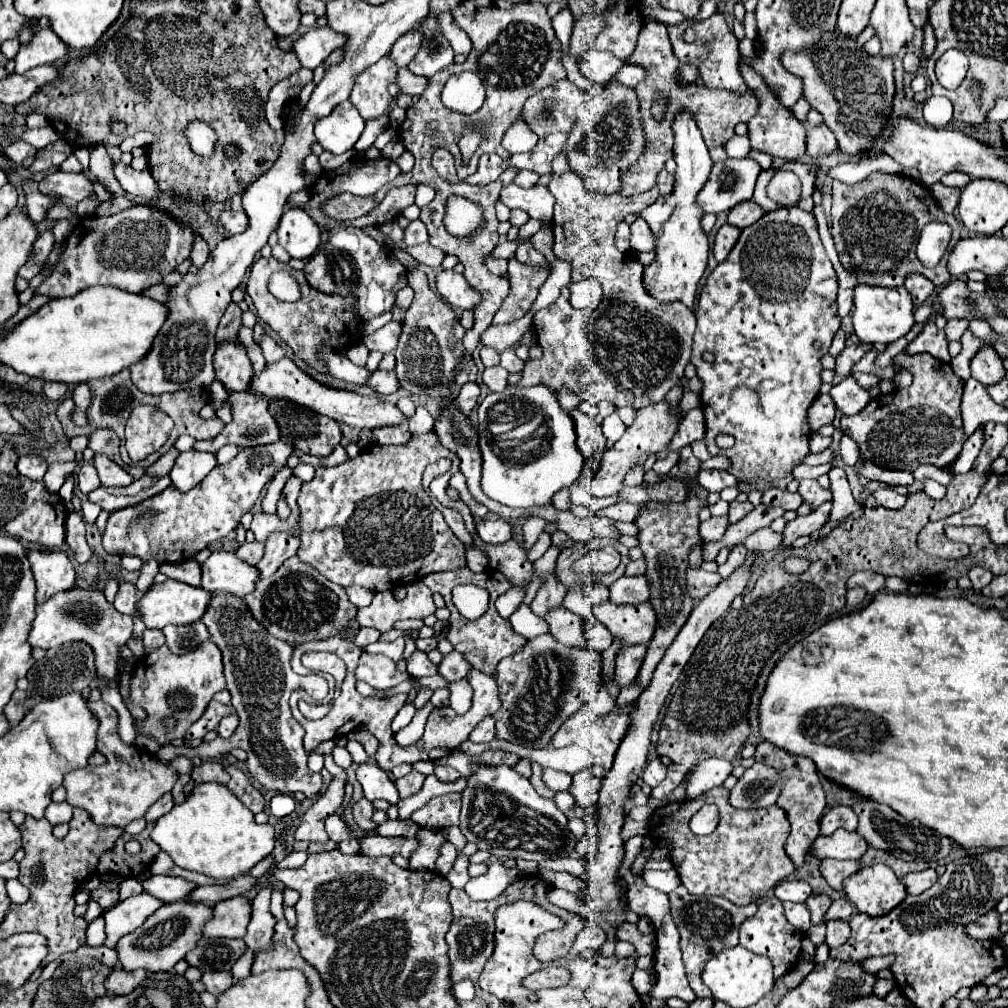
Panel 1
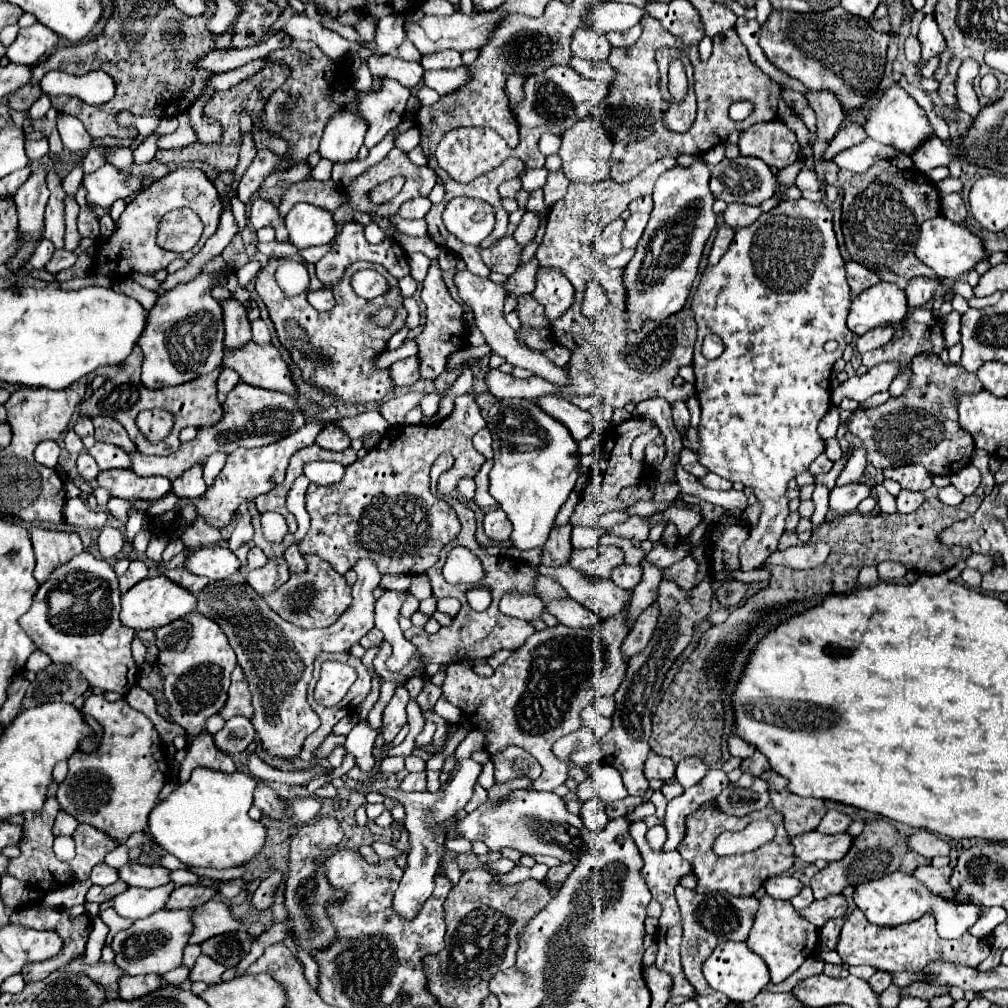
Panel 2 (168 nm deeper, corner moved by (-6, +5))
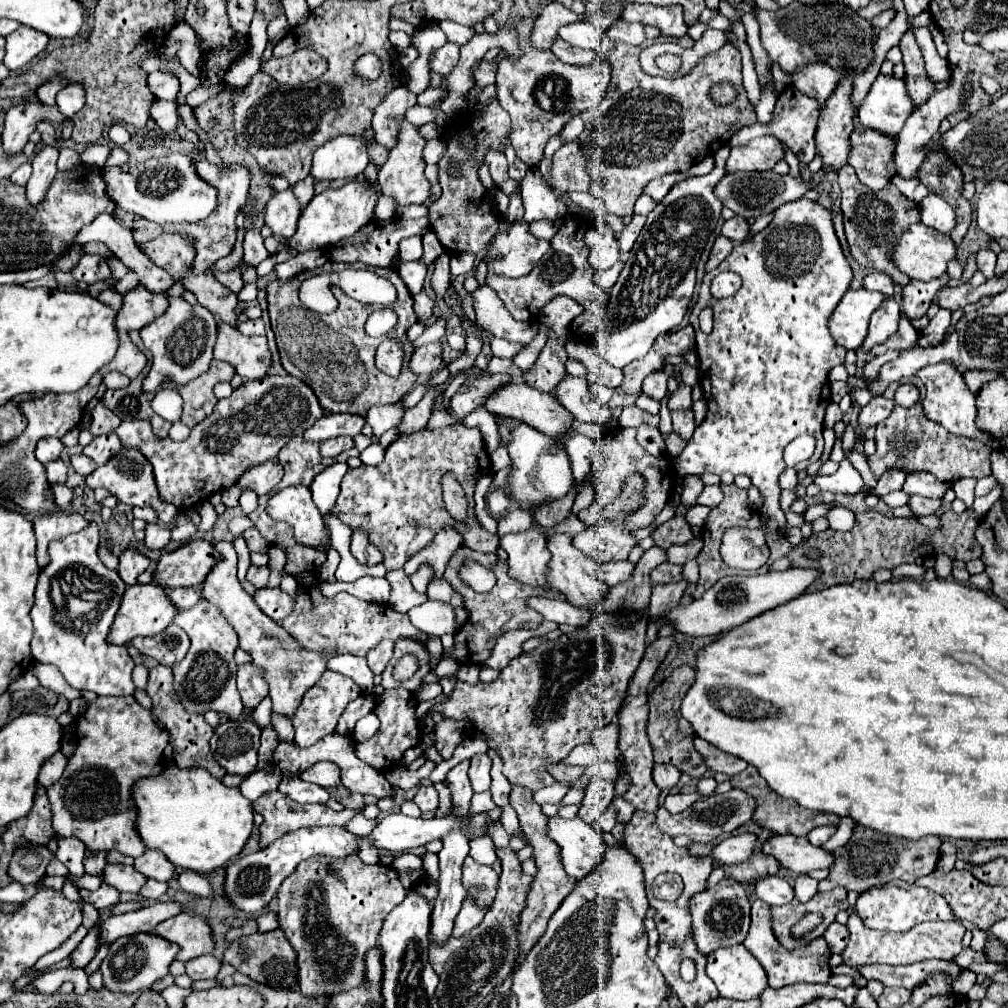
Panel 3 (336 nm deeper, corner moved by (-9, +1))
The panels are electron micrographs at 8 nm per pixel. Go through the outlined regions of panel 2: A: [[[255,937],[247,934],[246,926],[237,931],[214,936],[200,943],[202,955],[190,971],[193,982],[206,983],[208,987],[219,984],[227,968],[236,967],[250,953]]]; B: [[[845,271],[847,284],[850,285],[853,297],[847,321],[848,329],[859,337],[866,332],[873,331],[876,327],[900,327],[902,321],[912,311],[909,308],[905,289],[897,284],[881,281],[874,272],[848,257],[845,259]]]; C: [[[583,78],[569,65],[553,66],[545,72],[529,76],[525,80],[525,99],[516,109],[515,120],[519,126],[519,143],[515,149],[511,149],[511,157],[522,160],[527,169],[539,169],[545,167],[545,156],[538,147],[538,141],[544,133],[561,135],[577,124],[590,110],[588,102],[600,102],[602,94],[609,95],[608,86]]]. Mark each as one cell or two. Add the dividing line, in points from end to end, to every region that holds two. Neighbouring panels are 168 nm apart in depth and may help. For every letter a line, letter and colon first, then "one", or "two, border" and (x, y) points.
A: two, border (202, 954), (204, 953), (210, 958), (217, 960), (226, 968)
B: two, border (880, 281), (870, 285), (853, 297)
C: one

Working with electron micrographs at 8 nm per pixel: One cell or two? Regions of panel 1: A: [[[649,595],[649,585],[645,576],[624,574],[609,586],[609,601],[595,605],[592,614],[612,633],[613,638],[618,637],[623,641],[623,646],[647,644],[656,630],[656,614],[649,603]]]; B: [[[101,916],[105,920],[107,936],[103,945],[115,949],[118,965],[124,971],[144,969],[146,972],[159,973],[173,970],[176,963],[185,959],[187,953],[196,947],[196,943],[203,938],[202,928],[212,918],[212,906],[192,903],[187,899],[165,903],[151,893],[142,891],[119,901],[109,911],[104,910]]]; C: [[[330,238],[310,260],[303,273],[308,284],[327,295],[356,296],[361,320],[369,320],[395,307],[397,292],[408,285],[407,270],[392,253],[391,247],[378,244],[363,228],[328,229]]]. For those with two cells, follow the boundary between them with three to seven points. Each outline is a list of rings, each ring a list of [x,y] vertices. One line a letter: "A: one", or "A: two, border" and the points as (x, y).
A: two, border (609, 600), (613, 603), (631, 604), (648, 602)
B: two, border (165, 904), (162, 904), (152, 912), (132, 932), (125, 933), (115, 943), (115, 948)
C: one

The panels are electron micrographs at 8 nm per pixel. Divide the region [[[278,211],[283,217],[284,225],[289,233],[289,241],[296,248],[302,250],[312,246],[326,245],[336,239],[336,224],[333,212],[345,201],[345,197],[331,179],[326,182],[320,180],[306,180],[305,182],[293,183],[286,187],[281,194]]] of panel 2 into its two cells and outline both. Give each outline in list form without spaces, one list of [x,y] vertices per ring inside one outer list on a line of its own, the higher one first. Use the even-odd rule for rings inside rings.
[[[311,178],[305,182],[293,183],[286,187],[281,195],[278,211],[282,217],[285,217],[297,202],[307,202],[307,204],[325,208],[329,212],[335,212],[345,201],[341,188],[331,179],[321,182]]]
[[[297,202],[283,217],[289,233],[289,241],[302,250],[312,246],[326,245],[336,239],[333,212],[307,202]]]

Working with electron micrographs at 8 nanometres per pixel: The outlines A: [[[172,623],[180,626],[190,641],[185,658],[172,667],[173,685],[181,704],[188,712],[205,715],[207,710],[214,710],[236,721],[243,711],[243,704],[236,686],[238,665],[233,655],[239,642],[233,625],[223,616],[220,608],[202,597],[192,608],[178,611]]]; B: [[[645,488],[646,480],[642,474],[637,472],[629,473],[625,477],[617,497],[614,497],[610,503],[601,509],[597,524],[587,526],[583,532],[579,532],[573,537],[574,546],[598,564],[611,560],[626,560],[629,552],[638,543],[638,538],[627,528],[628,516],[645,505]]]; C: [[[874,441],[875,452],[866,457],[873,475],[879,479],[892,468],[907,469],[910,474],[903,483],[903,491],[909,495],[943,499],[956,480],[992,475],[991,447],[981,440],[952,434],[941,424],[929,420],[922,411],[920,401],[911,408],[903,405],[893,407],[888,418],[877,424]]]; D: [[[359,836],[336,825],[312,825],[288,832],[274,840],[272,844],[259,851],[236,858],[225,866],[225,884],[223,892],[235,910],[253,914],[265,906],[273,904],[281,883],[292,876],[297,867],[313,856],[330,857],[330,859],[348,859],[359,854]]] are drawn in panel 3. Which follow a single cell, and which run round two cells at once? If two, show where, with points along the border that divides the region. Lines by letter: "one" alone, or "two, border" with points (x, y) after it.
A: one
B: one
C: two, border (910, 472), (929, 471), (939, 479), (952, 483)
D: one

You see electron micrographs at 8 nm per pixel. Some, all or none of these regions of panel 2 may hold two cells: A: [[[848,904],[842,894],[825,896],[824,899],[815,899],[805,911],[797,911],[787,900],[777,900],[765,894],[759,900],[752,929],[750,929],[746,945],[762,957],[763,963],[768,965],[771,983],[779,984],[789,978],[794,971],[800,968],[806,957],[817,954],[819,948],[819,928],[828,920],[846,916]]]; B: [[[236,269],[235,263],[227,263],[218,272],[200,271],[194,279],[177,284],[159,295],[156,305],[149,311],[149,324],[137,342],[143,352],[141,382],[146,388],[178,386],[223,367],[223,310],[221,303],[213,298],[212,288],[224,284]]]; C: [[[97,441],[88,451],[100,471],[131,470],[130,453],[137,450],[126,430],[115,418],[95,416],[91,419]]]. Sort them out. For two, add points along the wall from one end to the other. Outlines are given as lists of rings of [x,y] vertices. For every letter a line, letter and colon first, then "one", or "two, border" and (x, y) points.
A: two, border (798, 912), (808, 919), (818, 928)
B: one
C: two, border (97, 441), (113, 443), (128, 455)

